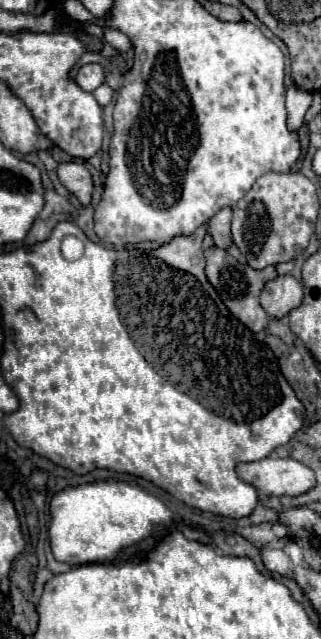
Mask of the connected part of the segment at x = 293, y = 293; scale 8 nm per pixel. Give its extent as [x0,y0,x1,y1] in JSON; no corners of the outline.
[260,275,304,319]

